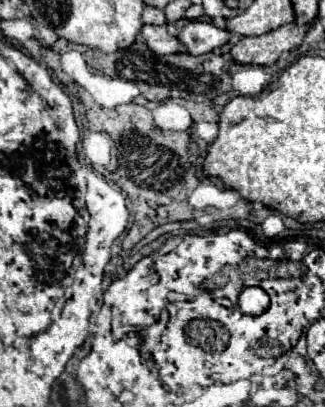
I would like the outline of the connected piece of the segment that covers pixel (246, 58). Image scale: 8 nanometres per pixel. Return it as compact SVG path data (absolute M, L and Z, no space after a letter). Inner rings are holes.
M294 22L284 24L276 30L270 30L264 36L248 36L240 38L230 54L238 64L254 64L254 66L272 66L282 52L294 50L302 44L308 28L298 26Z

